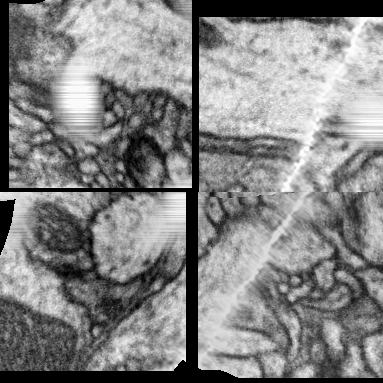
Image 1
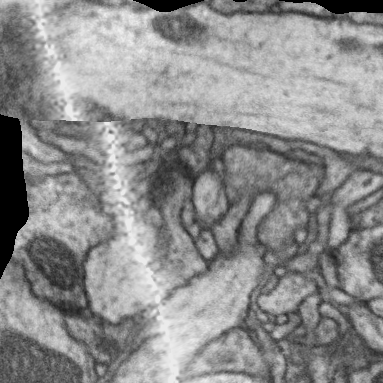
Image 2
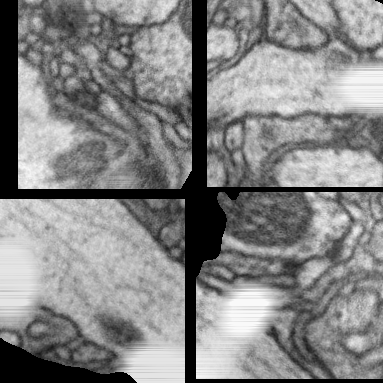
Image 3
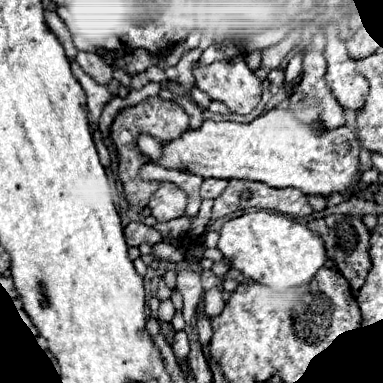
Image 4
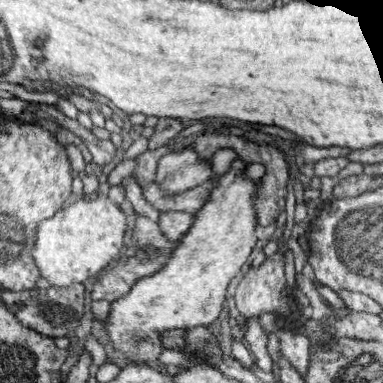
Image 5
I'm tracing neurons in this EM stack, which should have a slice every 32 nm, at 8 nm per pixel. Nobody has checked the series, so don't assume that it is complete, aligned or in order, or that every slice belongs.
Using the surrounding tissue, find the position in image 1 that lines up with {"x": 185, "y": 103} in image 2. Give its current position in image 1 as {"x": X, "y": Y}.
{"x": 187, "y": 81}

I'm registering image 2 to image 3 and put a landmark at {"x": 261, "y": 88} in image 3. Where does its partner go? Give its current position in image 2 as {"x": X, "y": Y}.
{"x": 212, "y": 294}

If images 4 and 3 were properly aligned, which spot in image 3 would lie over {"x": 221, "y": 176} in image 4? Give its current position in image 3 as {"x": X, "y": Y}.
{"x": 234, "y": 119}

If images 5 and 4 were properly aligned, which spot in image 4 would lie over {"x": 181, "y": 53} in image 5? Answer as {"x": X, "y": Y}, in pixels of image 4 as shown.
{"x": 67, "y": 271}

